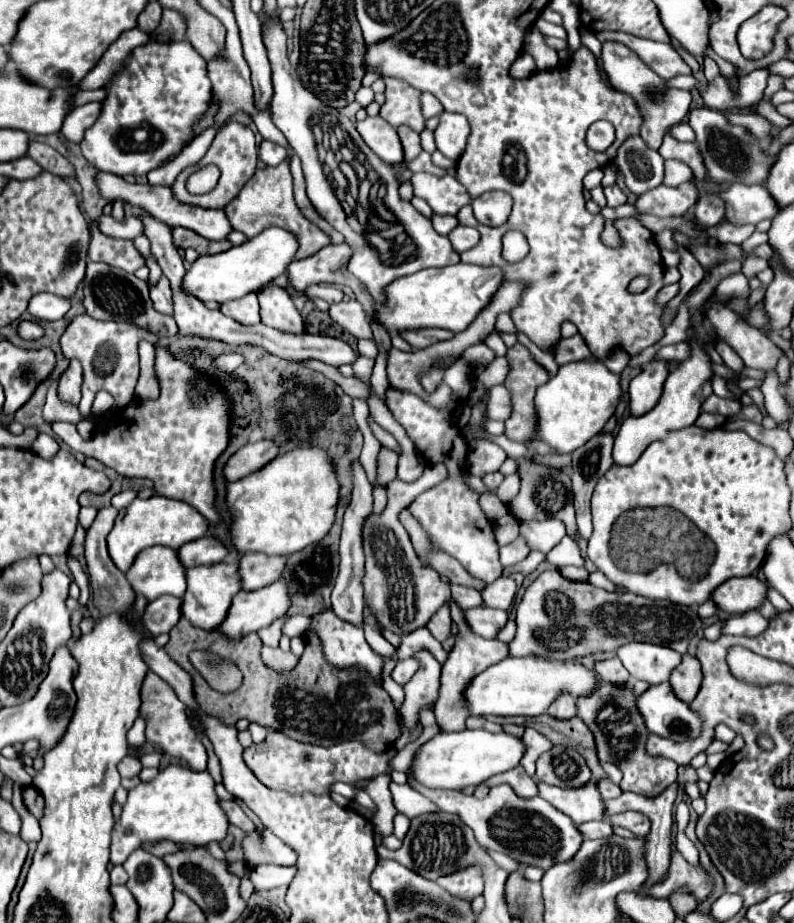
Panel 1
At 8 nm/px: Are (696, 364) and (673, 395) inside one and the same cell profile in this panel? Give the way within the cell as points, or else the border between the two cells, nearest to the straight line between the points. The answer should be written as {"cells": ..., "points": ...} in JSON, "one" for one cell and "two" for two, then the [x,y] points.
{"cells":"one","points":[[682,380]]}

